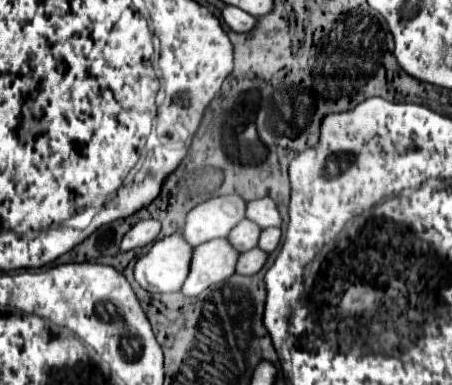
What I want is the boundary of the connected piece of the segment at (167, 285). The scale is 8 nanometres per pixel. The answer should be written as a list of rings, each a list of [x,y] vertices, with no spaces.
[[[181,232],[157,240],[151,250],[135,264],[135,280],[147,292],[177,292],[187,274],[193,246]]]

